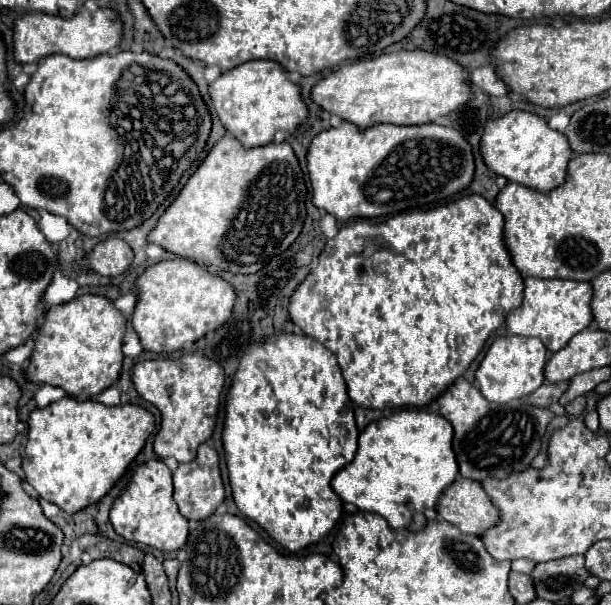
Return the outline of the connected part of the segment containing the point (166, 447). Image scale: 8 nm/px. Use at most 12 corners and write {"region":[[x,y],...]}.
{"region":[[201,353],[139,361],[133,383],[161,411],[161,459],[193,461],[225,387]]}

